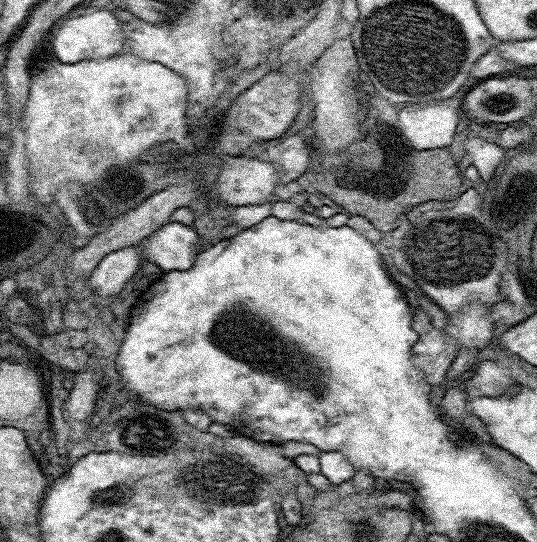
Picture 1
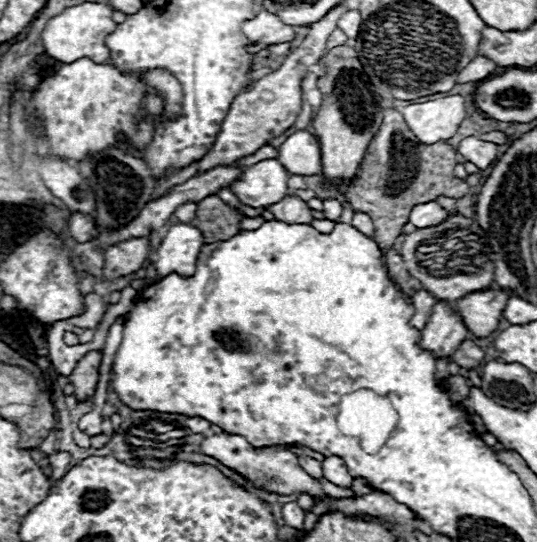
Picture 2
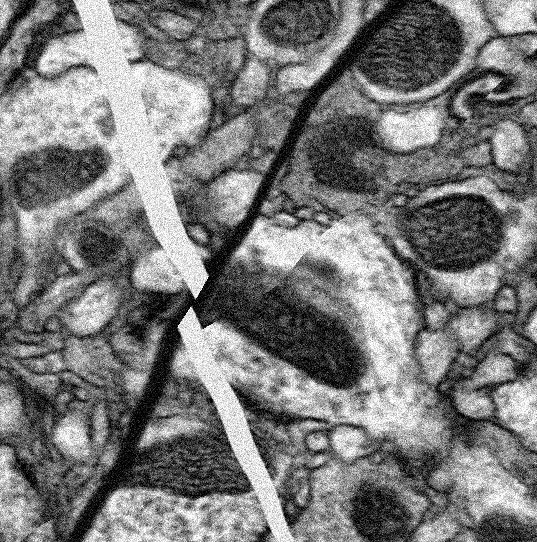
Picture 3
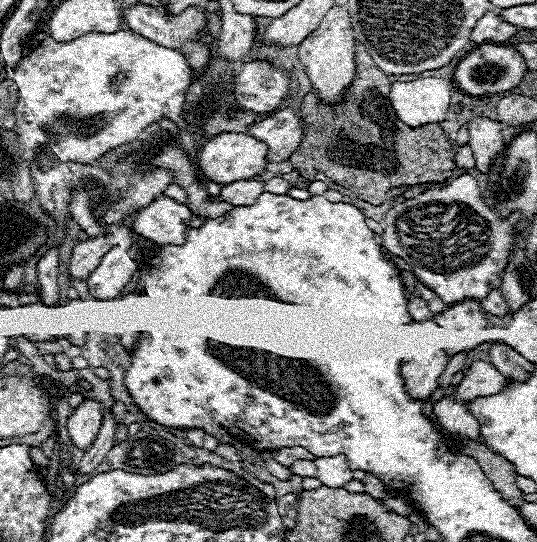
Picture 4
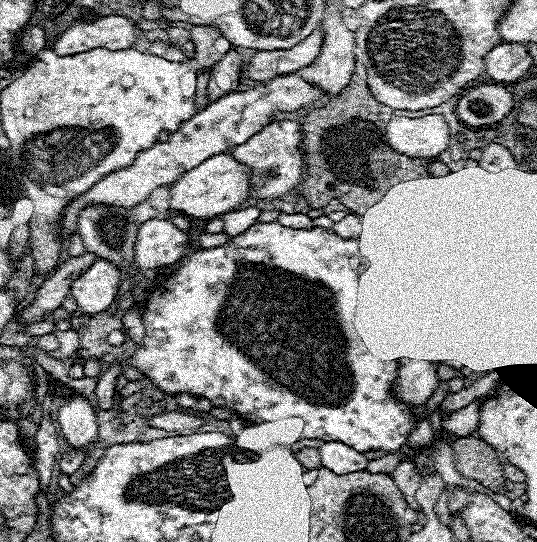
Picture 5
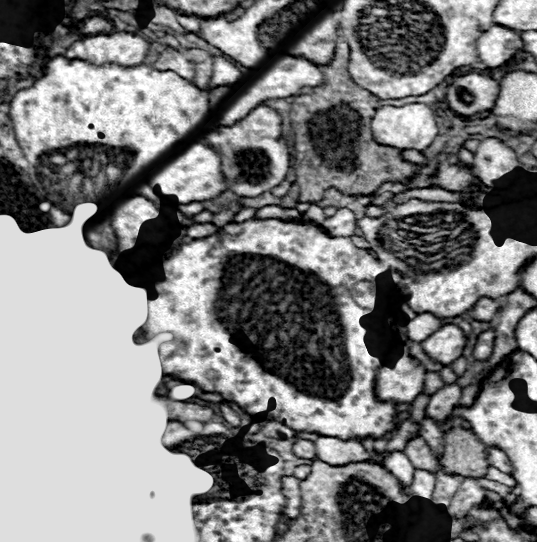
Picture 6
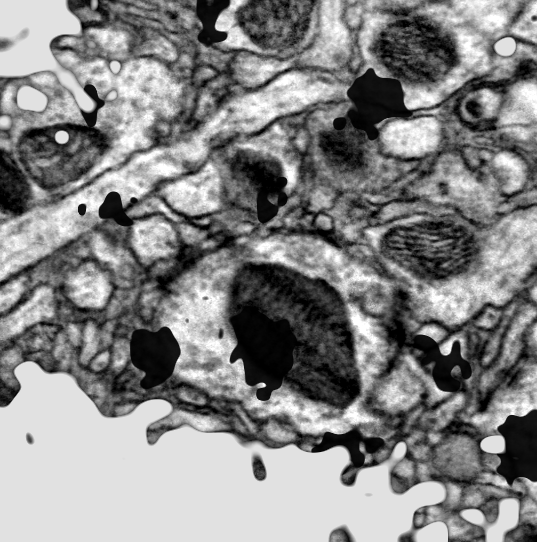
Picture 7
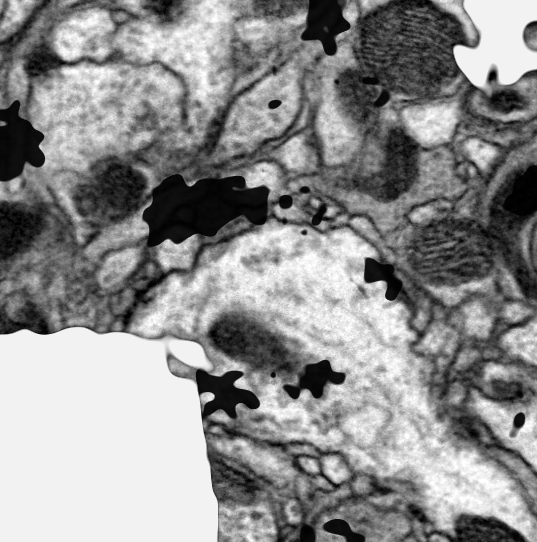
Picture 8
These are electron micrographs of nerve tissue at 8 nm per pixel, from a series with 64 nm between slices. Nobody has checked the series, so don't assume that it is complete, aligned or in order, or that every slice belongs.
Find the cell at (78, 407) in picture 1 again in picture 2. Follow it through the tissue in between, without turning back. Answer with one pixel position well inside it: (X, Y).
(85, 379)

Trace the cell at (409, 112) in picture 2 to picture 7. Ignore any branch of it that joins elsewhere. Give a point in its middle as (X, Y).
(406, 139)

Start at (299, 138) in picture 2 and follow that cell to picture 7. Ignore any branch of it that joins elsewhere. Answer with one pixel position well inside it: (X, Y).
(260, 169)

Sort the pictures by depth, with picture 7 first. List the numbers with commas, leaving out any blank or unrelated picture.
7, 6, 5, 3, 4, 1, 8, 2

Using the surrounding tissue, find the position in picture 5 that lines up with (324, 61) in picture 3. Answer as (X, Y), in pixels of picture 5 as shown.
(307, 44)

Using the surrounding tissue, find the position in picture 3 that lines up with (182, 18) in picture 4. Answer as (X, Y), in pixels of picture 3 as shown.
(205, 52)

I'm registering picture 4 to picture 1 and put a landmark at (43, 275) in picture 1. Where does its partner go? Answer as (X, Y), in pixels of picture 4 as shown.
(48, 268)

